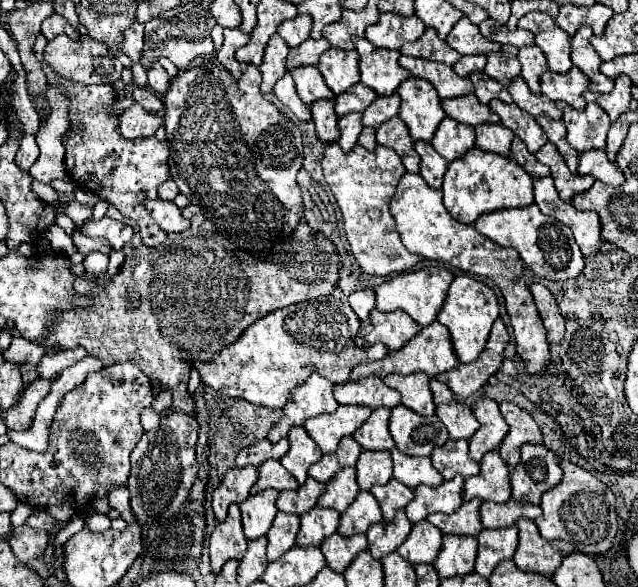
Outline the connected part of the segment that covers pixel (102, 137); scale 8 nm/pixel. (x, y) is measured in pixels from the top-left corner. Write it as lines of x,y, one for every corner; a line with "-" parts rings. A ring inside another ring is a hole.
43,62
43,72
47,82
57,86
65,98
69,98
69,128
63,134
65,146
65,168
69,178
77,188
89,190
101,200
107,200
115,206
125,218
131,218
141,232
141,238
147,246
159,246
165,242
167,234
157,228
157,222
145,212
143,202
147,198
157,198
157,188
169,178
169,148
167,141
159,141
155,136
125,140
117,132
119,118
113,112
113,102
117,100
117,92
111,84
87,86
81,82
65,80
51,66
-
77,126
79,132
73,134
71,128

